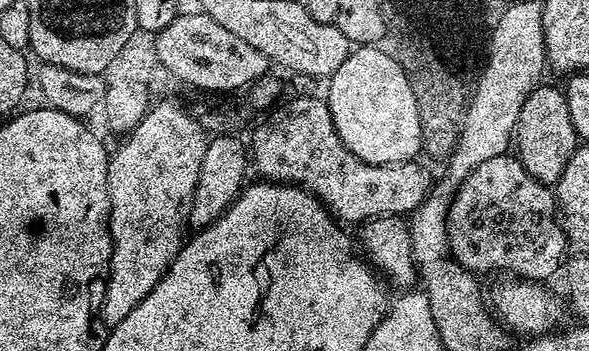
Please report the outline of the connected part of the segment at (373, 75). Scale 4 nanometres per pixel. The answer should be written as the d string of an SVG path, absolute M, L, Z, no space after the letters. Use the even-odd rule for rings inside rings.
M361 45L350 50L347 61L335 69L335 73L328 76L329 95L327 102L334 127L338 131L343 145L365 163L373 166L391 166L416 160L423 151L421 127L419 119L419 105L415 93L409 84L409 78L404 66L396 54L388 55L377 45Z

